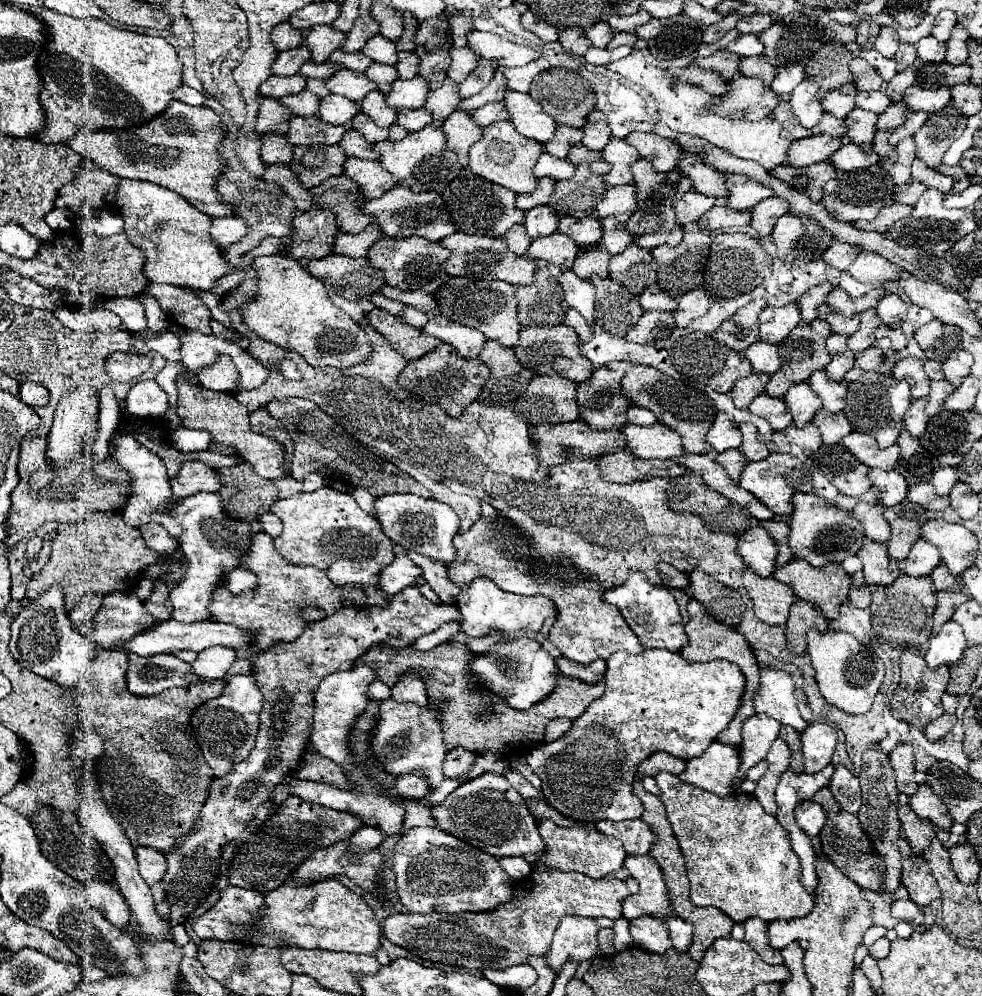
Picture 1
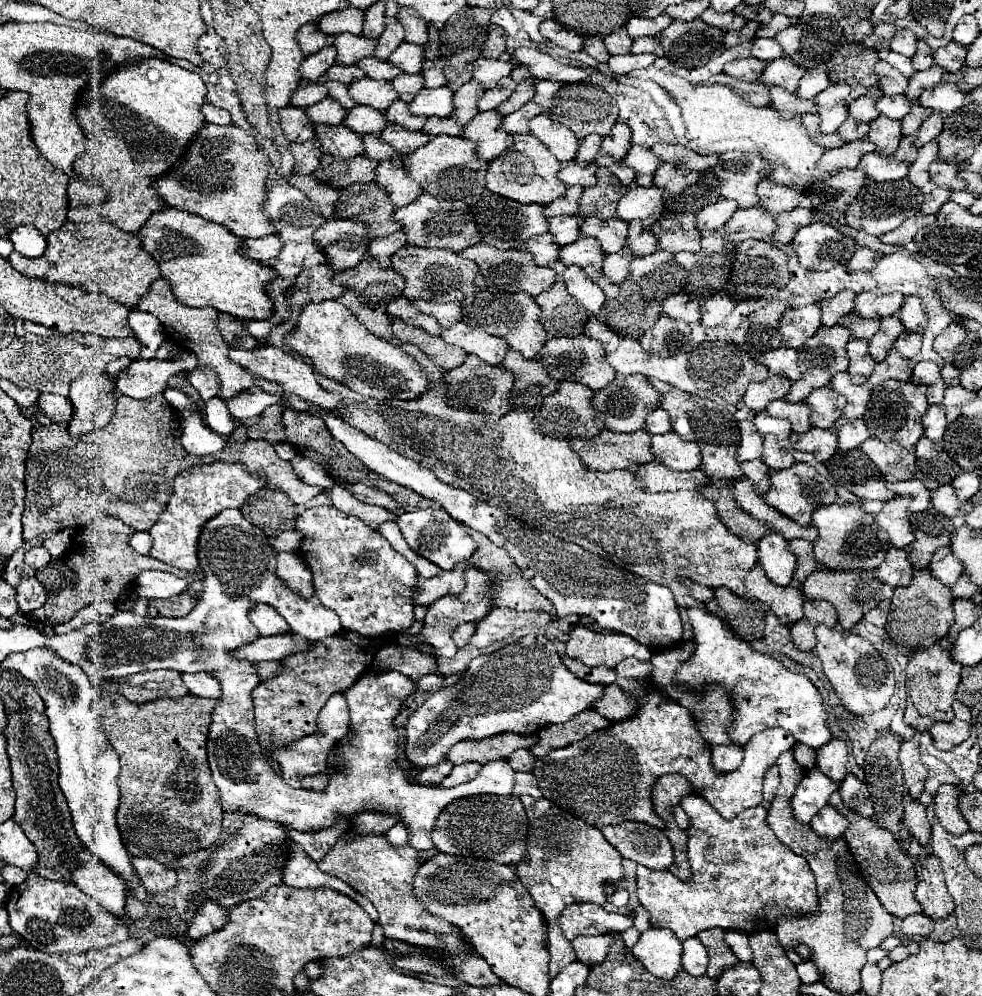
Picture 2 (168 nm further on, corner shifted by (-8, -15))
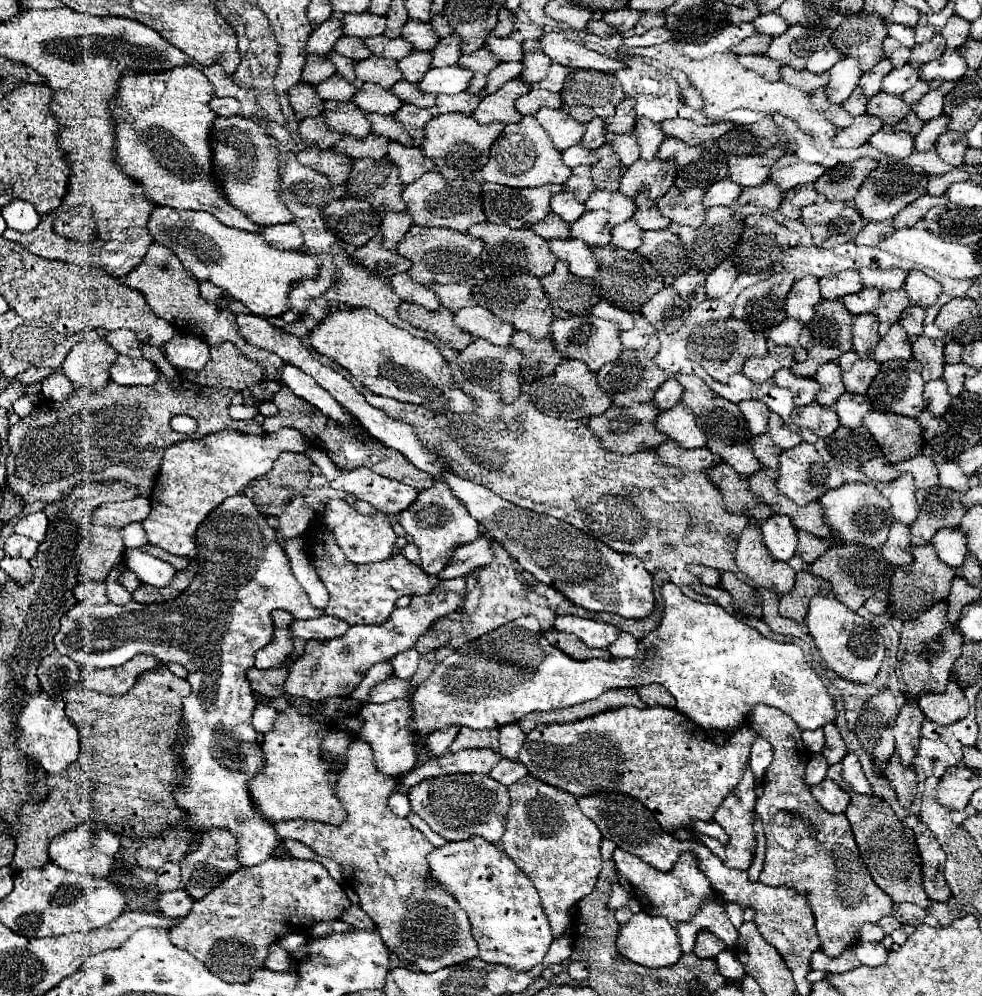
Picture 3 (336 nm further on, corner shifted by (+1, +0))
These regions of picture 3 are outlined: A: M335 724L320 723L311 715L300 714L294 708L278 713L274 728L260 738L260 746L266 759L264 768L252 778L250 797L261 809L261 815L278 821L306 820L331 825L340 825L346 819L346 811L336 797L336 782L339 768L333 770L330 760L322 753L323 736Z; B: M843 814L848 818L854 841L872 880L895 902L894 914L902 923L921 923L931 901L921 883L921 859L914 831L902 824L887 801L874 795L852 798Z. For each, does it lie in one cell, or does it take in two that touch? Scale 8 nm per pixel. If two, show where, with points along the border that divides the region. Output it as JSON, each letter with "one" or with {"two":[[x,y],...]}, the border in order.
{"A":"one","B":{"two":[[895,905],[908,901],[926,909]]}}

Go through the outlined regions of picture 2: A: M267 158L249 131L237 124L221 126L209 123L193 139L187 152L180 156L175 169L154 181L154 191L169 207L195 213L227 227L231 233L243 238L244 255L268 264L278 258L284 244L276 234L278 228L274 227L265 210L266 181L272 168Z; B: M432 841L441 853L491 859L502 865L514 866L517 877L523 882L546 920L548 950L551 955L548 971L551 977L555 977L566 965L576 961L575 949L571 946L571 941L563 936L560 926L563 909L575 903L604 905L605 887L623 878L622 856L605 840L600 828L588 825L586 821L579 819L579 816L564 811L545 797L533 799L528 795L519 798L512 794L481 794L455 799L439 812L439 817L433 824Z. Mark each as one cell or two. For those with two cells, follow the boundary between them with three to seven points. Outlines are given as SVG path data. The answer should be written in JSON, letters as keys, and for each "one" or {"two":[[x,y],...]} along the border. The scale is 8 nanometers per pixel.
{"A":{"two":[[275,234],[246,238],[244,240]]},"B":{"two":[[520,798],[527,828],[523,855],[516,866]]}}

